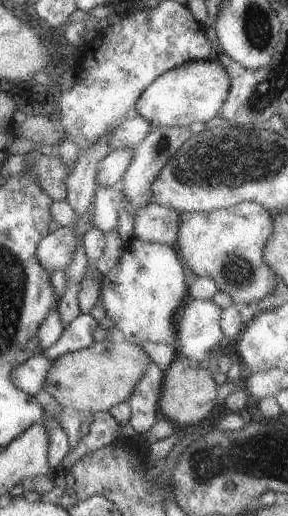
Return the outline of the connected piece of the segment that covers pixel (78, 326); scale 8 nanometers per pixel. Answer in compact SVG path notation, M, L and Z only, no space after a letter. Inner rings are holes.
M90 314L75 316L75 318L63 328L59 339L48 348L45 348L41 352L41 356L47 358L47 360L51 360L69 351L82 350L90 346L94 342L92 334L95 322Z

